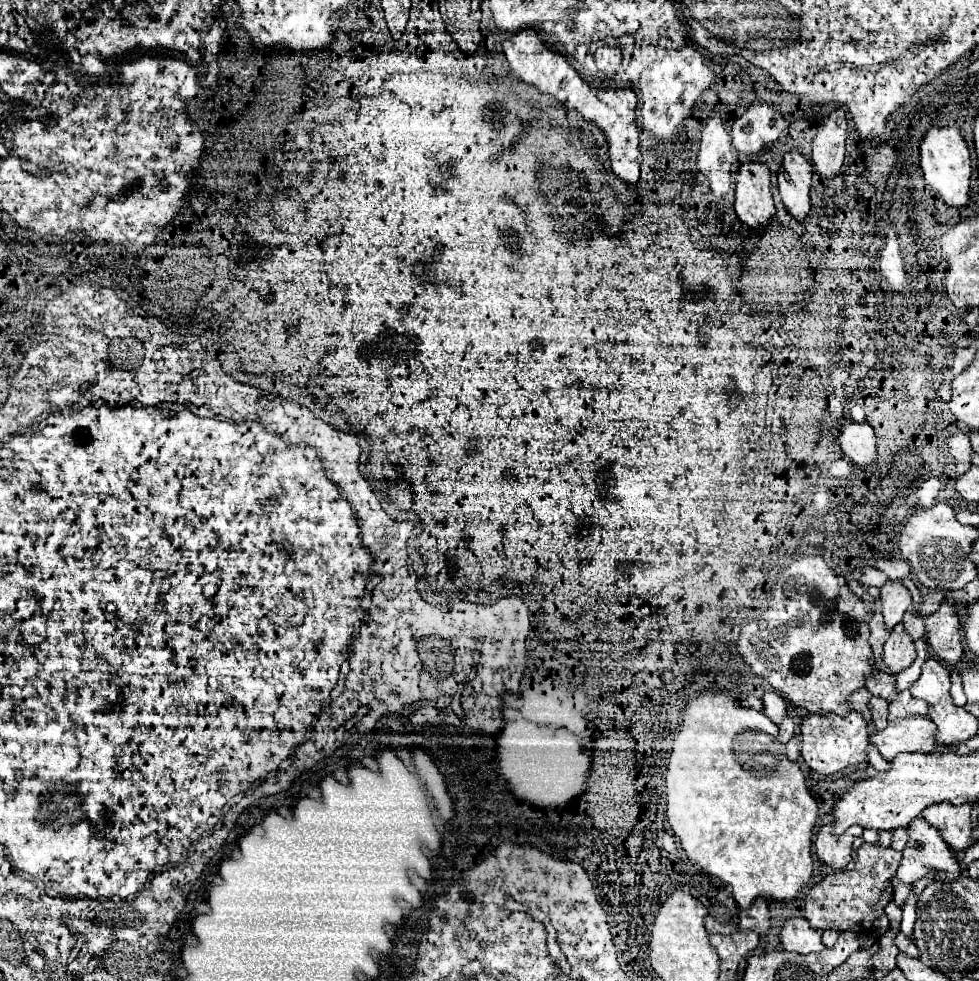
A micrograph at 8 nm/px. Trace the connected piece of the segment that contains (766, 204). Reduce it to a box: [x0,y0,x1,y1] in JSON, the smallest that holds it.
[734,162,776,228]

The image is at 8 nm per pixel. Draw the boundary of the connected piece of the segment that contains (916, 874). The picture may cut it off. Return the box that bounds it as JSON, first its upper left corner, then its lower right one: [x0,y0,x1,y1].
[898,818,960,884]

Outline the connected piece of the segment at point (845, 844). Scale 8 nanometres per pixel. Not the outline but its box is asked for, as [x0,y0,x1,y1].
[816,824,862,870]

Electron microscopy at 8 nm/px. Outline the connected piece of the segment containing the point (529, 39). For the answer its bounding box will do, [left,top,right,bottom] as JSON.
[502,28,640,184]

